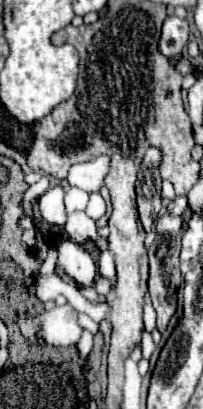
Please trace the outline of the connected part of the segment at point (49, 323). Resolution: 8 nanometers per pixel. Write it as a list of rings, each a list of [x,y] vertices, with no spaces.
[[[65,304],[43,310],[37,316],[19,312],[19,330],[31,346],[47,342],[51,346],[69,348],[79,342],[83,328],[77,324],[77,312],[69,304]]]

